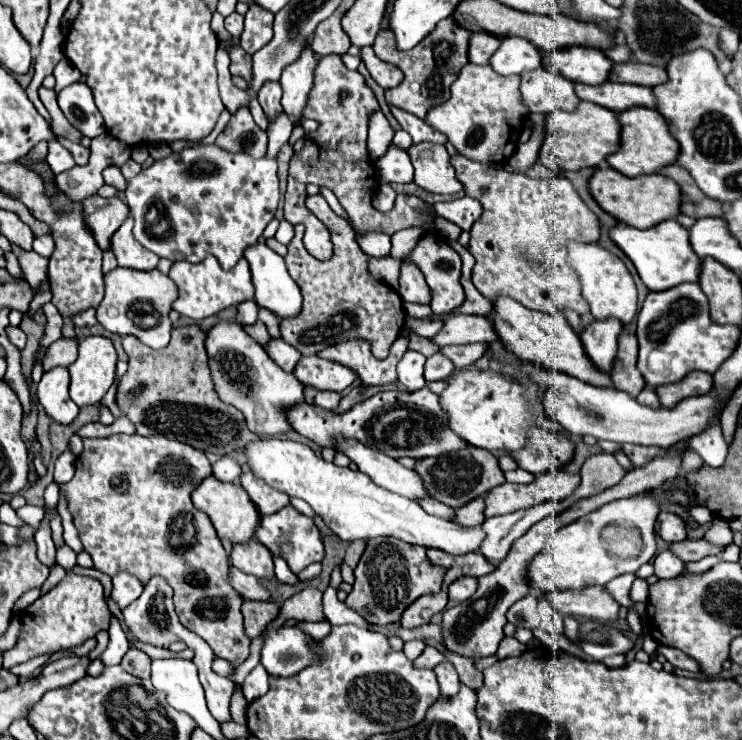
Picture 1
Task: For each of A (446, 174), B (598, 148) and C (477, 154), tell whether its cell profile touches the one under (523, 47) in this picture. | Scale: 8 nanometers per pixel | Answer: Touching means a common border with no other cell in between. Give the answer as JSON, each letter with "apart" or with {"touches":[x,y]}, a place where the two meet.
{"A":"apart","B":"apart","C":{"touches":[502,74]}}

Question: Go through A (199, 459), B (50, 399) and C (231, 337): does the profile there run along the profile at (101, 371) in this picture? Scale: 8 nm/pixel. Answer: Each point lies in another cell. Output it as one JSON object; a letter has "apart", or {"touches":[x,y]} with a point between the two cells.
{"A":"apart","B":{"touches":[68,389]},"C":"apart"}

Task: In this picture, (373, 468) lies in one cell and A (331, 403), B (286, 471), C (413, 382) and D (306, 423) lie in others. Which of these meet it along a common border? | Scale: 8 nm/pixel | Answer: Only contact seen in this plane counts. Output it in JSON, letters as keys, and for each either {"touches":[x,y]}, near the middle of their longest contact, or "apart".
{"A":"apart","B":{"touches":[385,488]},"C":"apart","D":{"touches":[366,445]}}

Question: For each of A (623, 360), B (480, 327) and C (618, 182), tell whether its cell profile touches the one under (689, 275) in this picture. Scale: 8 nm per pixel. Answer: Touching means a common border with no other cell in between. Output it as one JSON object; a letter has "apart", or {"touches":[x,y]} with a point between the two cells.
{"A":"apart","B":"apart","C":{"touches":[649,227]}}

